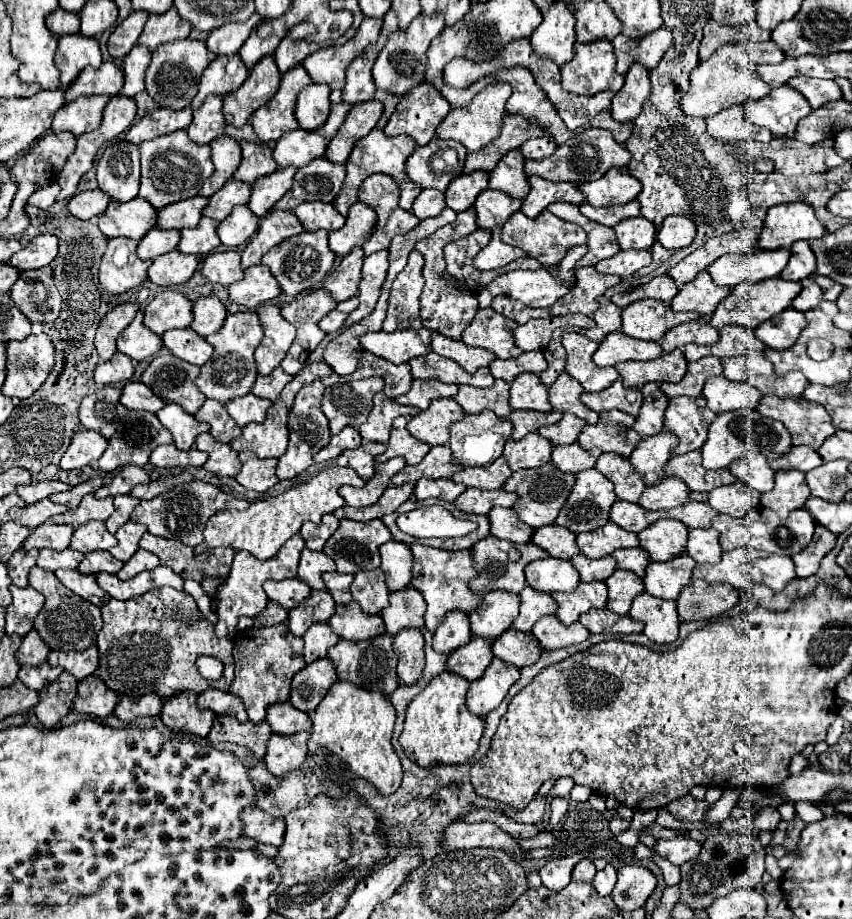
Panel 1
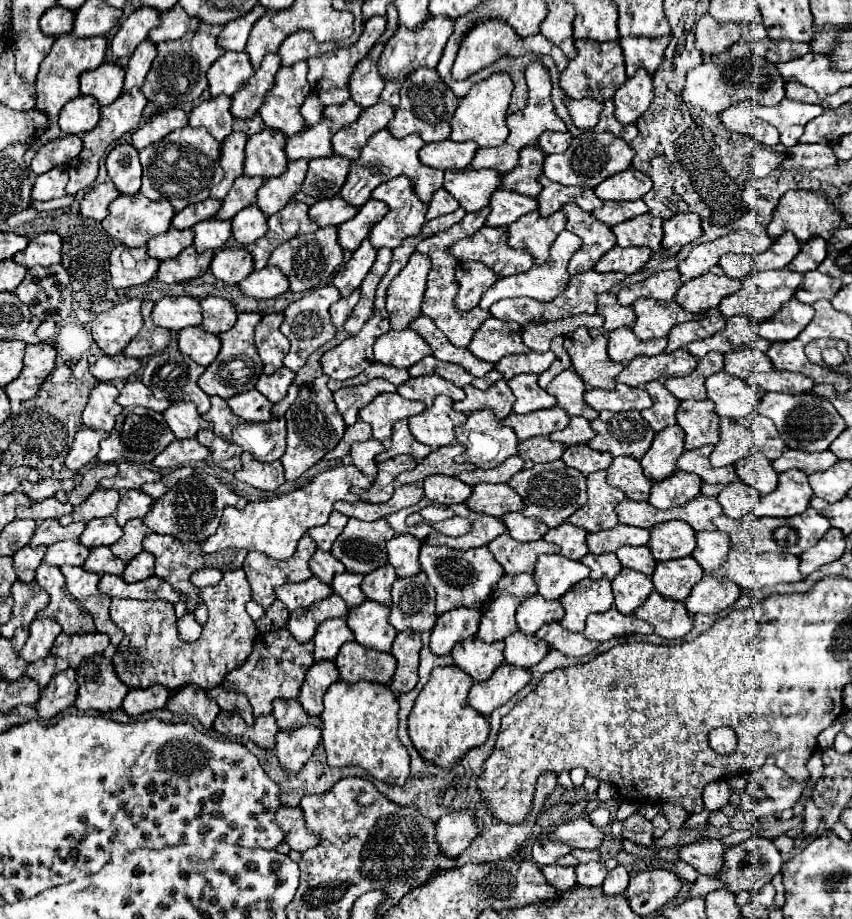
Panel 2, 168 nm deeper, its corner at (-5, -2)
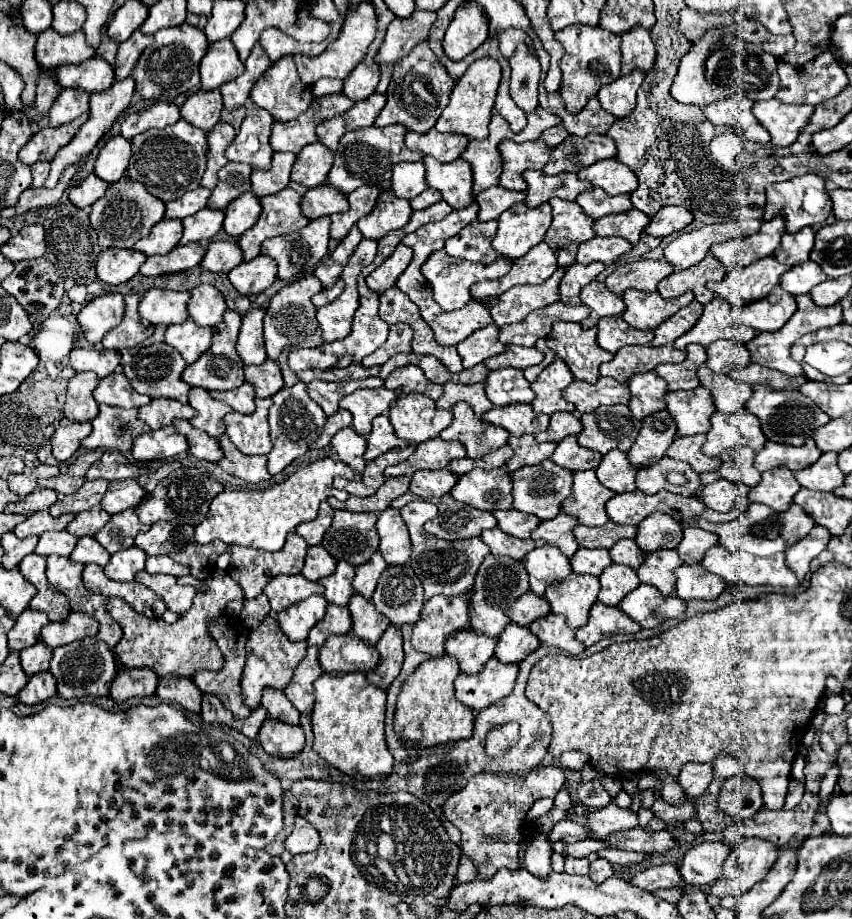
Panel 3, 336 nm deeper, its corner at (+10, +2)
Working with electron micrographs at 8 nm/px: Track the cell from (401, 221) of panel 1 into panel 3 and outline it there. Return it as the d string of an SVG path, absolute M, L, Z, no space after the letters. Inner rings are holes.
M382 191L376 207L370 215L358 221L358 229L366 239L382 239L388 231L402 229L412 215L412 207L406 199L394 197L390 191Z

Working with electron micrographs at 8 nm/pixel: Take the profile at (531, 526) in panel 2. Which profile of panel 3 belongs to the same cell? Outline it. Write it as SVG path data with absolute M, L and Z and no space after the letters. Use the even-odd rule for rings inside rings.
M510 509L510 511L494 511L494 517L498 519L498 527L512 535L512 537L520 537L520 539L528 539L530 533L536 529L536 525L540 523L538 517Z

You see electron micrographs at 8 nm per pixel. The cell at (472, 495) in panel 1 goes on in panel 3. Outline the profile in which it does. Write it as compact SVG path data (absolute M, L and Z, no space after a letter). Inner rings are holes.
M506 467L490 471L472 469L470 473L460 475L450 495L456 501L478 507L482 511L512 509L512 479Z

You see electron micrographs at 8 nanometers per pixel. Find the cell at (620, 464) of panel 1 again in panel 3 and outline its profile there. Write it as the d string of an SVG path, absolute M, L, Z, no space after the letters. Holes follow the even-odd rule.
M610 451L604 455L604 461L596 469L598 479L604 487L614 493L624 493L628 489L636 489L636 467L630 465L626 453Z

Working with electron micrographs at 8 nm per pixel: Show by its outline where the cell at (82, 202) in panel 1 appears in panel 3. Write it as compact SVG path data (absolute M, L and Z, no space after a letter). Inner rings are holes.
M92 173L80 185L70 187L68 189L68 197L78 207L90 207L90 205L94 205L106 193L106 187L108 187L108 183Z

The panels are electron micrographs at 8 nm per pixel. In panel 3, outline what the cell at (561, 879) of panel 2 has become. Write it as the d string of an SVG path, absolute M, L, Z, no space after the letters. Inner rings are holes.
M540 825L540 835L534 837L532 845L526 849L526 855L524 855L524 867L526 871L530 871L534 877L540 877L540 879L546 879L550 873L552 873L552 867L550 867L550 855L552 855L552 845L548 841L548 831L550 827L546 825Z

